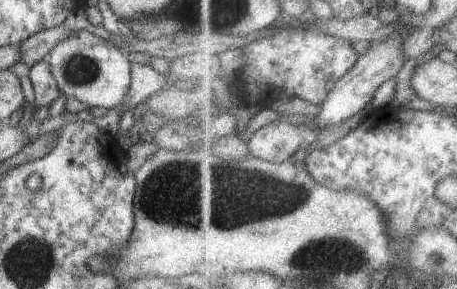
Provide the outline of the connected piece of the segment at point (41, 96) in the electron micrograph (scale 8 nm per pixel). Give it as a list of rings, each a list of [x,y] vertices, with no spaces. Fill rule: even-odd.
[[[45,58],[32,64],[29,68],[27,76],[31,79],[34,88],[36,107],[50,107],[60,95],[60,89],[50,73],[50,65]]]

